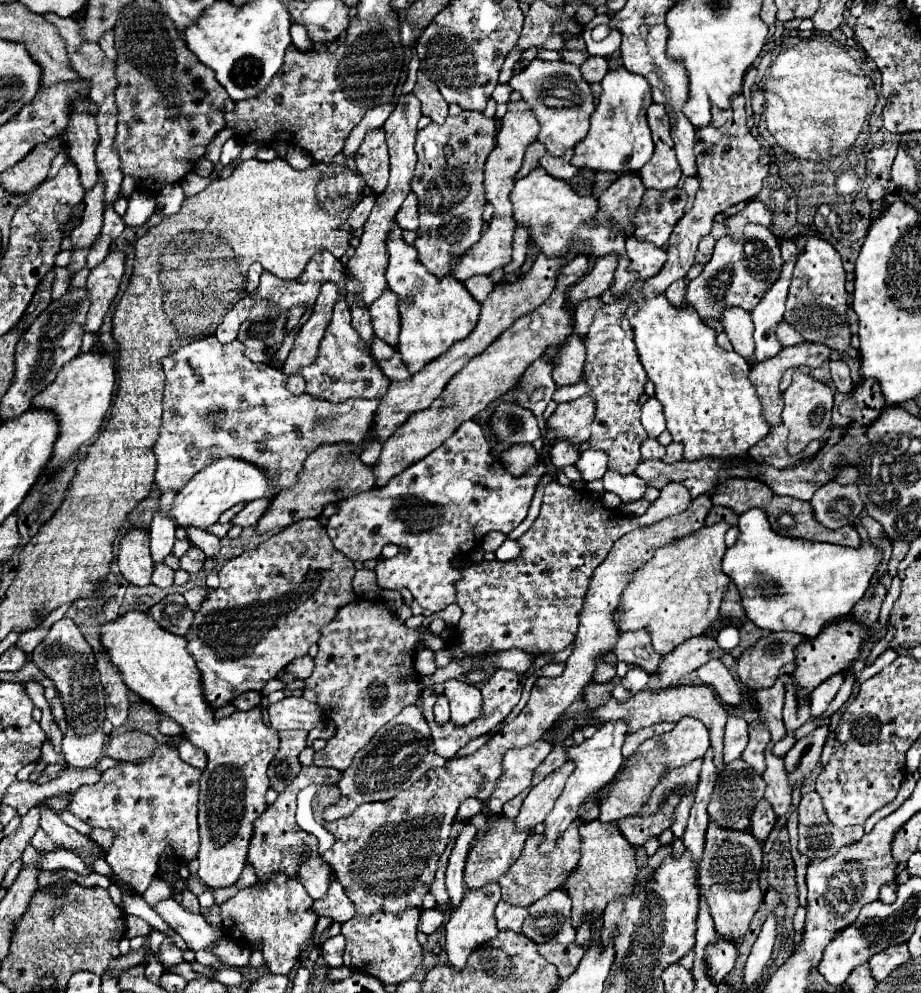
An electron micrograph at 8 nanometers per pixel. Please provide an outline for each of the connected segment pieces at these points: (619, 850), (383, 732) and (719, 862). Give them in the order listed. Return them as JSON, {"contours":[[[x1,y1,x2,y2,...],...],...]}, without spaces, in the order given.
{"contours":[[[590,821,580,827,582,835,582,857,580,865,568,877,564,889,572,897,572,927,576,929,582,923,594,923,606,909,612,899,630,895,636,883,636,857,632,845,628,845,622,833,616,829,614,823]],[[410,705,398,717,394,717,388,725,384,725,370,741,360,749,352,761,352,765,342,773,338,783,342,797,336,805,328,805,324,809,326,821,336,821,344,815,350,815,358,805,372,801,388,801,396,797,400,791,412,787,426,771,436,769,446,759,434,753,430,727,420,711,420,707]],[[710,821,706,831,704,857,700,861,700,883,708,893,708,905,712,905,712,917,716,933,734,945,742,941,748,933,750,921,760,905,758,877,762,871,762,847,750,833,736,833,730,829,720,829]]]}

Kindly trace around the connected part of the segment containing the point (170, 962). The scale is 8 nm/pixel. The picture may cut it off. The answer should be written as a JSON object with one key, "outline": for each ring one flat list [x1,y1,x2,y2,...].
{"outline":[[166,937,162,941,162,947,160,947,160,959,164,963,164,967,174,967,174,965,180,965,184,961,182,957,182,951,174,945,174,941,170,937]]}

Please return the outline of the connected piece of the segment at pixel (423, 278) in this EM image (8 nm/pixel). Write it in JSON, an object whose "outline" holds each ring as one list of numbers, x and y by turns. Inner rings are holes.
{"outline":[[396,225,394,231,390,233,390,239,388,239,388,245,386,245,388,247,388,255,390,255,390,263,388,263,388,269,386,269,386,279,388,279,388,289,392,289,398,295,398,309,400,309,400,319,402,319,398,353,402,355,402,359,408,365,410,373,418,373,426,363,430,363,436,357,440,357,442,353,446,353,454,341,468,337,468,333,478,323,480,303,468,293,464,283,460,283,458,279,454,279,450,275,438,279,436,275,428,273,424,269,424,265,420,265,420,261,416,257,418,255,416,249,412,245,406,245,402,241,400,233,402,233,402,229]]}

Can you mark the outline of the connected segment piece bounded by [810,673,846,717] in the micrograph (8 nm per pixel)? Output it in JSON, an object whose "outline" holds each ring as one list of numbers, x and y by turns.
{"outline":[[838,673,838,675,832,675,828,681,824,681,822,685,818,685,814,689,814,693,810,695,810,711,814,717,820,717,822,713,826,713,828,705,832,703,832,699,836,697,840,685,844,683,844,673]]}

